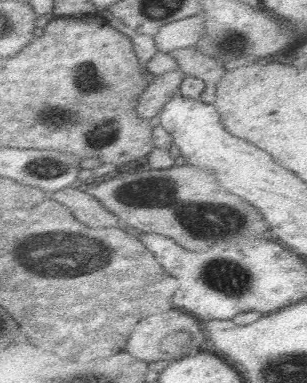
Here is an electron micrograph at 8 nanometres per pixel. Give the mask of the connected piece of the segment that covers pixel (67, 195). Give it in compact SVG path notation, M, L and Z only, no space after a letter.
M79 183L69 185L59 191L49 193L48 197L67 205L67 208L73 211L73 215L89 227L117 227L119 225L119 219L113 217L113 214L87 191L87 185Z

